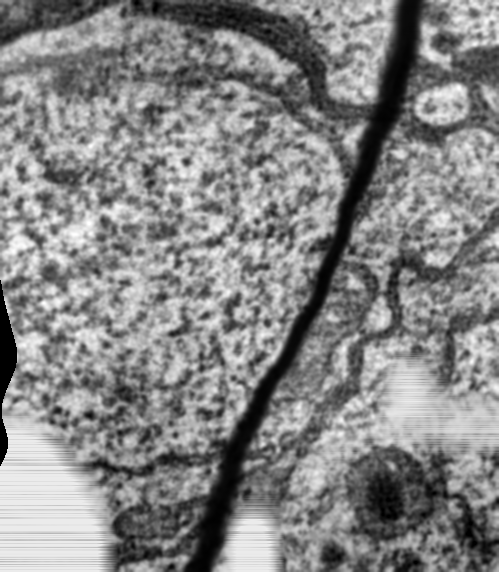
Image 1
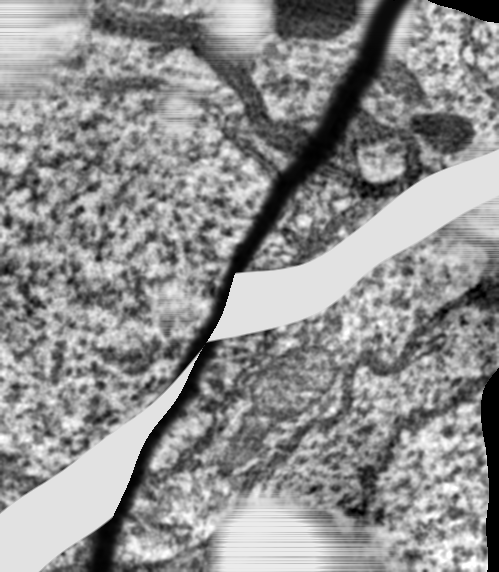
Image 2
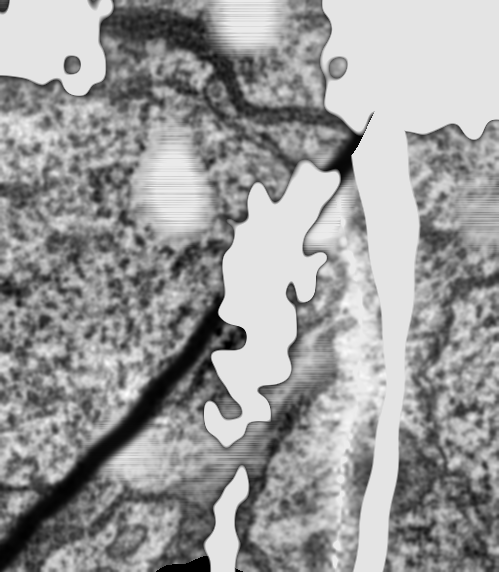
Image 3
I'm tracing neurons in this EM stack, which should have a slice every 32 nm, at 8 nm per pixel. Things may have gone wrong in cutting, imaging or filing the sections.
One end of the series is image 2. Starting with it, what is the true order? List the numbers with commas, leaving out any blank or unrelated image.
2, 1, 3

